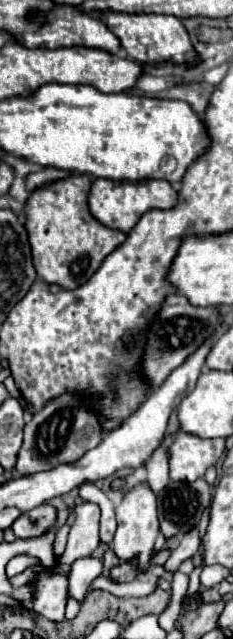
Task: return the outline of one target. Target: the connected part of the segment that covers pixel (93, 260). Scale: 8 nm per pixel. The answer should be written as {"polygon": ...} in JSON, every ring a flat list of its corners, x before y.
{"polygon":[[69,176,45,188,35,190,25,206,27,234,33,252,33,264,39,280,57,284,63,290,83,286,101,266,101,262,125,242,125,234,97,222,87,206,91,182,87,176]]}

